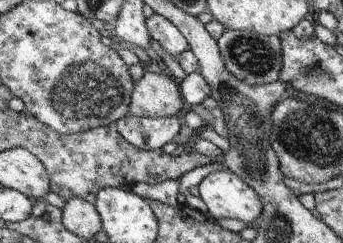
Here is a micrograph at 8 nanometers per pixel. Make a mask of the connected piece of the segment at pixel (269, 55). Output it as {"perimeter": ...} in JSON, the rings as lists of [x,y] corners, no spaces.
{"perimeter":[[[225,30],[217,40],[226,69],[249,86],[269,84],[279,79],[282,71],[282,48],[278,36],[265,36],[250,30]]]}

